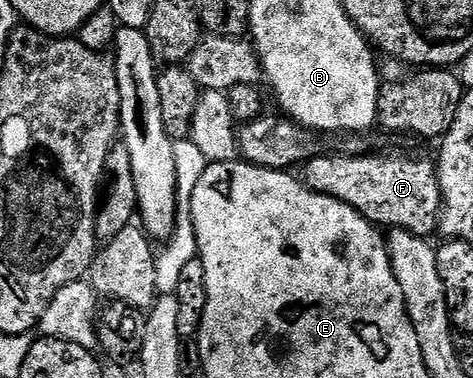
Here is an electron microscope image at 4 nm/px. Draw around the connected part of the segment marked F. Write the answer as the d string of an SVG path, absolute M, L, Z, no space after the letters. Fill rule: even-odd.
M321 152L304 163L303 178L314 188L347 186L353 196L353 207L381 228L409 230L422 236L436 231L441 217L441 182L437 179L437 168L425 158L412 158L409 154L326 154Z

